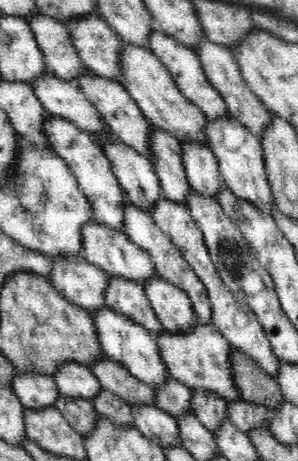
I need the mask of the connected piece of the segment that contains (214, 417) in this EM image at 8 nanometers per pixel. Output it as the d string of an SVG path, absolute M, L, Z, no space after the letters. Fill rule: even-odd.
M191 389L191 411L211 433L219 431L223 419L228 419L227 401L204 389Z

